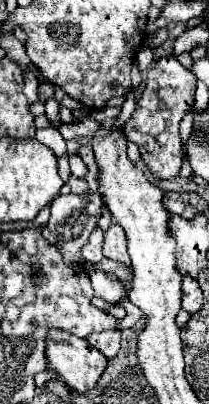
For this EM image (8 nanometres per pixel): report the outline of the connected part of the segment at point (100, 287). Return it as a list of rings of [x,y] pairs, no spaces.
[[[90,271],[88,275],[90,275],[96,297],[100,297],[108,303],[118,303],[124,297],[124,289],[122,289],[120,281],[116,279],[116,275],[104,273],[104,271]]]

